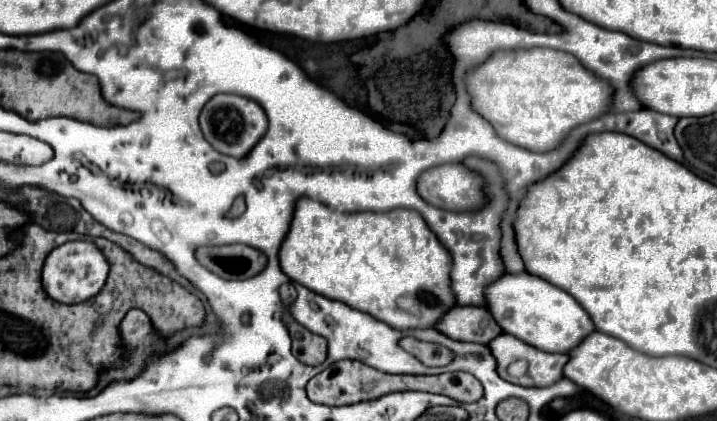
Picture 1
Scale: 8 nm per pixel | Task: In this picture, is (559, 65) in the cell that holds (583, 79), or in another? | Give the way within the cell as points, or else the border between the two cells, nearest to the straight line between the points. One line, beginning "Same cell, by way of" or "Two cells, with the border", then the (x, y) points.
Same cell, by way of (574, 73)

